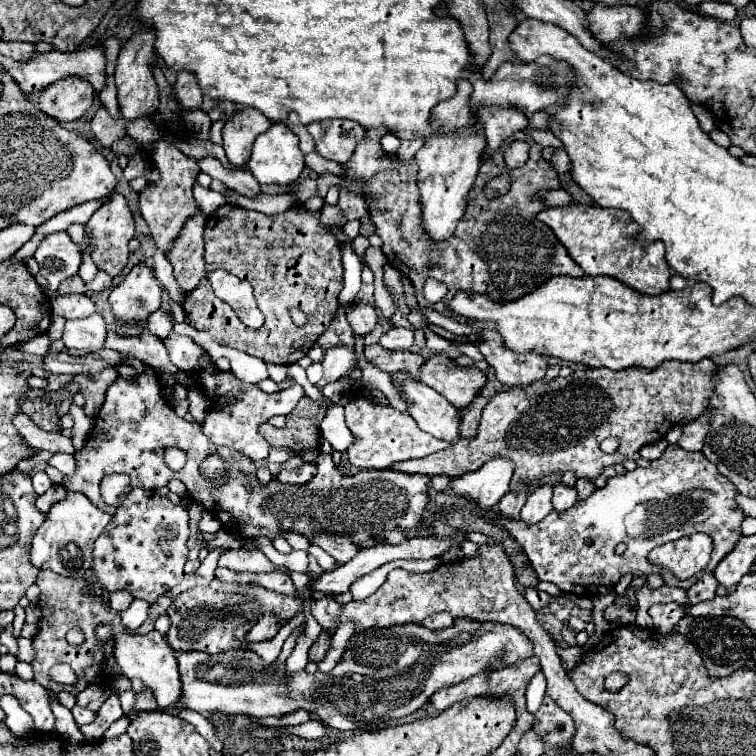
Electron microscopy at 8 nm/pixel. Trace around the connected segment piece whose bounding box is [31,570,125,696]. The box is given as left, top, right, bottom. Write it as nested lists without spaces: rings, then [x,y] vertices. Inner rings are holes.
[[[41,570],[35,584],[41,590],[41,598],[39,598],[39,608],[41,608],[39,634],[33,638],[33,648],[37,652],[37,658],[31,664],[33,672],[35,672],[35,680],[39,684],[43,684],[45,688],[53,690],[53,692],[67,690],[73,696],[77,696],[83,690],[83,668],[93,666],[93,654],[99,650],[99,640],[95,636],[97,626],[101,626],[101,624],[111,626],[111,630],[113,630],[111,632],[111,646],[115,642],[115,636],[123,634],[125,628],[121,626],[119,612],[109,608],[103,602],[103,596],[97,596],[93,590],[83,592],[83,584],[89,584],[85,578],[65,578],[65,576],[59,576],[59,574],[51,572],[51,570]],[[73,628],[77,628],[77,630],[81,630],[85,634],[85,642],[81,646],[73,646],[65,638],[65,634],[69,630],[73,630]],[[63,662],[69,664],[73,668],[73,672],[77,674],[77,684],[75,686],[63,686],[63,684],[57,684],[55,680],[49,678],[51,666],[63,664]]]

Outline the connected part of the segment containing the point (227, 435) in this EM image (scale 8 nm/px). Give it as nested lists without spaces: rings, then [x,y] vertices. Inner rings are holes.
[[[207,352],[199,358],[199,366],[201,368],[195,372],[195,380],[199,388],[213,400],[213,408],[201,422],[201,432],[209,438],[213,446],[235,448],[249,456],[253,462],[261,464],[267,458],[271,446],[259,434],[259,424],[269,422],[269,418],[275,414],[289,414],[295,408],[295,404],[305,396],[303,388],[299,384],[293,384],[281,392],[267,394],[257,384],[245,384],[231,372],[221,372]]]

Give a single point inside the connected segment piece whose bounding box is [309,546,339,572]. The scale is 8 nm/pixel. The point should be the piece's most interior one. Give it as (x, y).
(326, 560)

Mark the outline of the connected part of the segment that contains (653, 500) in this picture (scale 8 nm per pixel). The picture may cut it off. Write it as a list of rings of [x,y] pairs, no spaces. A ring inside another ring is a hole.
[[[667,446],[653,466],[609,478],[603,488],[597,488],[587,500],[575,502],[567,512],[551,512],[535,526],[503,518],[503,526],[523,546],[539,580],[553,582],[565,592],[593,598],[599,588],[619,584],[625,574],[661,574],[657,566],[647,562],[647,552],[693,532],[705,532],[713,538],[715,550],[703,570],[713,572],[743,538],[741,522],[745,520],[745,512],[735,502],[737,494],[731,480],[723,478],[703,452]],[[701,494],[707,496],[701,498]],[[617,544],[627,546],[621,556],[615,554]]]

